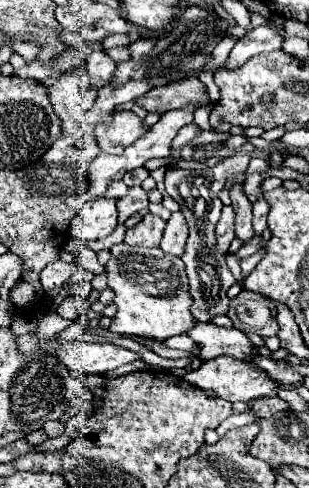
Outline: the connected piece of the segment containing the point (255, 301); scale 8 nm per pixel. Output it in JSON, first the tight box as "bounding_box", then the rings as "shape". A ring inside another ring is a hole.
{"bounding_box":[228,288,278,336],"shape":[[[246,288],[230,302],[228,316],[234,322],[234,328],[242,332],[254,332],[258,336],[274,336],[278,332],[274,302]]]}

